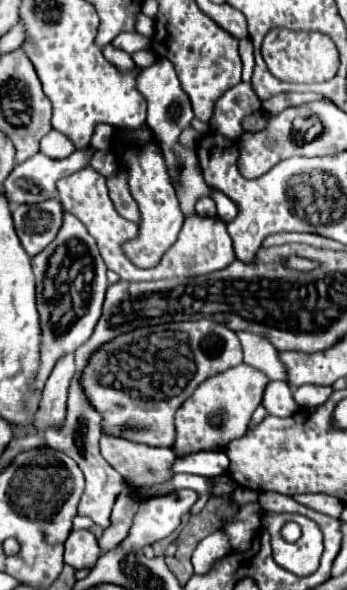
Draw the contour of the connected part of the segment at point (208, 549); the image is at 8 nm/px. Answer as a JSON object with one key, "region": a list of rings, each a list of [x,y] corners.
{"region":[[[216,531],[216,533],[204,537],[198,543],[196,551],[192,553],[194,573],[206,573],[206,571],[210,571],[212,563],[218,561],[218,559],[222,559],[228,553],[232,553],[232,547],[230,547],[230,543],[228,543],[228,539],[226,539],[226,535],[222,531]]]}

